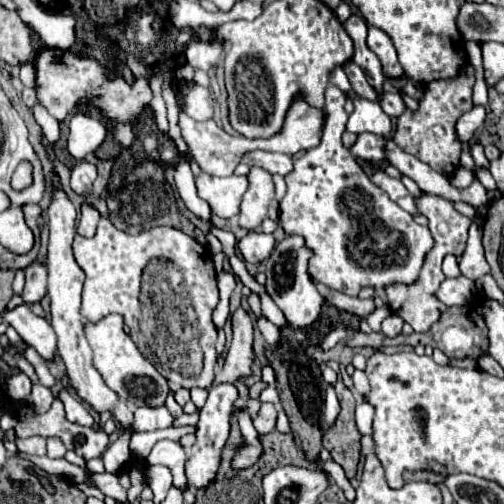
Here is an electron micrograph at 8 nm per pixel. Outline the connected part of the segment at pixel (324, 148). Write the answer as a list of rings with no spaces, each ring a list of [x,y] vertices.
[[[327,86],[325,92],[325,112],[327,124],[323,130],[321,144],[313,150],[307,150],[301,158],[295,160],[295,170],[285,176],[287,194],[281,200],[279,222],[287,234],[301,234],[305,244],[313,250],[309,260],[309,274],[317,282],[327,284],[333,290],[339,290],[349,296],[357,296],[363,286],[383,288],[391,282],[415,282],[423,264],[425,254],[433,246],[433,236],[427,226],[413,222],[413,216],[399,208],[379,186],[375,186],[369,176],[355,162],[351,152],[343,146],[343,132],[347,124],[347,114],[343,110],[347,96],[337,86]]]

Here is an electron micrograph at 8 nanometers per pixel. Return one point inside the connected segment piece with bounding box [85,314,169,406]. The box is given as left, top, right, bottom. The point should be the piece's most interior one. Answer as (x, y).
(115, 357)

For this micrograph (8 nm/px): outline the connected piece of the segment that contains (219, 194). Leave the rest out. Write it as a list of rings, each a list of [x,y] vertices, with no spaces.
[[[201,172],[197,176],[199,198],[203,198],[211,206],[211,212],[219,218],[235,218],[239,214],[241,198],[247,186],[247,176],[233,174],[227,178],[217,178],[207,172]]]

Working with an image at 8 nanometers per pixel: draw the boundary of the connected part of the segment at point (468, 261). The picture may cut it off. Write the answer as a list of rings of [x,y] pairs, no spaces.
[[[471,224],[471,228],[469,228],[469,240],[467,240],[467,248],[463,252],[459,268],[461,268],[461,274],[471,280],[477,280],[477,278],[489,274],[489,264],[483,256],[481,226],[479,224]]]

